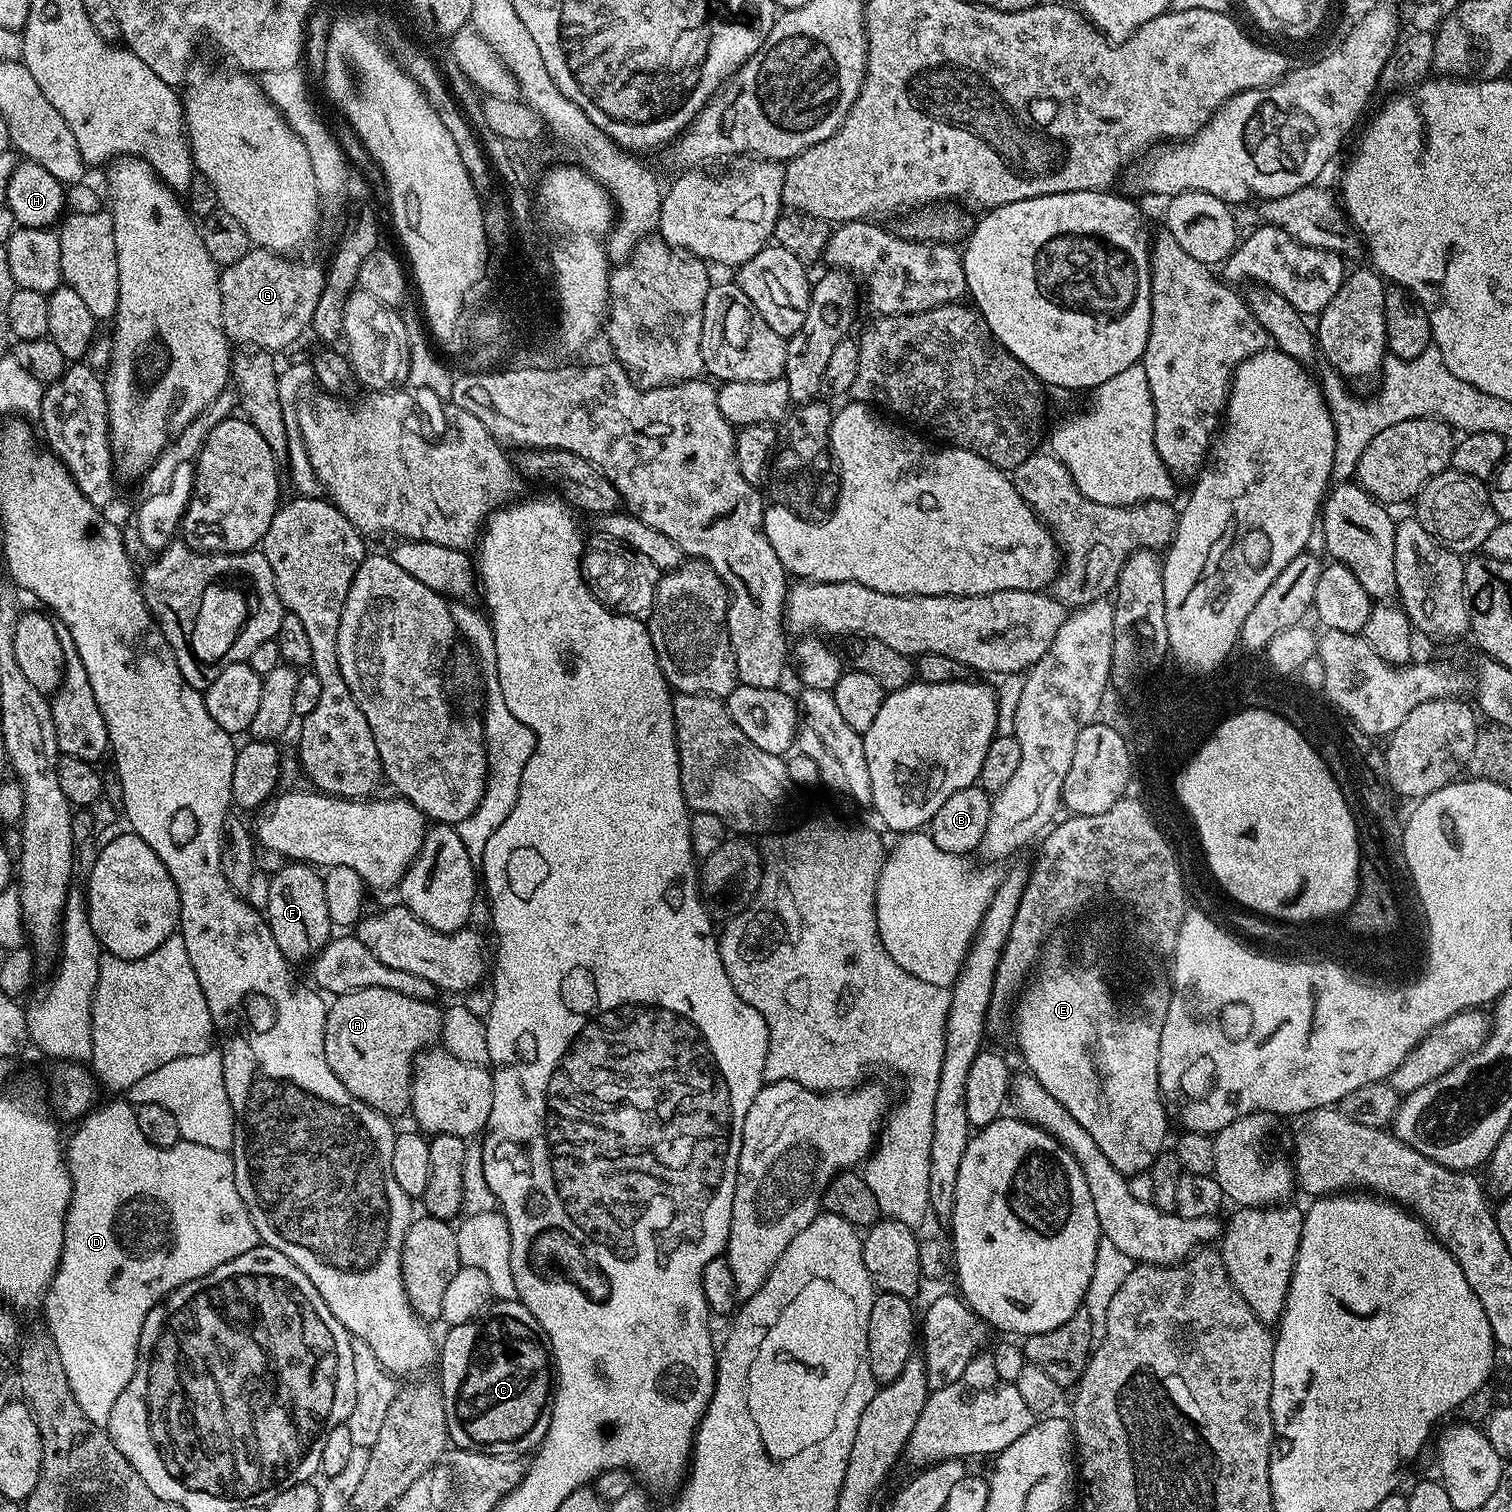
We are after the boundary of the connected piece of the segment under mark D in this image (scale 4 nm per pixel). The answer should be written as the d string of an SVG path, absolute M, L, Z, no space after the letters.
M112 1098L109 1104L103 1104L83 1117L75 1125L76 1133L66 1140L66 1159L68 1173L72 1179L72 1197L64 1223L64 1245L60 1255L60 1267L56 1269L52 1284L42 1301L42 1313L44 1312L45 1318L48 1319L46 1327L58 1346L58 1354L62 1354L62 1367L66 1370L70 1390L78 1406L82 1406L82 1414L86 1414L86 1418L90 1418L92 1424L107 1429L110 1410L114 1410L118 1394L126 1390L136 1369L138 1346L146 1314L150 1314L153 1306L160 1303L174 1289L218 1270L218 1266L238 1258L238 1254L246 1254L246 1250L254 1250L261 1243L261 1238L256 1233L254 1222L242 1202L242 1194L238 1194L238 1186L234 1182L234 1162L229 1153L210 1150L210 1146L198 1146L189 1140L179 1140L174 1146L159 1148L148 1141L146 1134L142 1134L142 1129L138 1126L136 1109L127 1099Z

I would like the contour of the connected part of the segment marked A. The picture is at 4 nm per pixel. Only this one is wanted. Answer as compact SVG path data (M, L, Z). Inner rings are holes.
M381 988L347 992L327 1005L324 1049L330 1070L334 1070L346 1090L389 1118L397 1118L403 1112L405 1115L410 1108L410 1080L407 1075L400 1076L400 1060L411 1065L417 1053L425 1047L424 1040L435 1041L440 1031L440 1016L434 1014L428 1017L428 1008L429 1005L423 1000ZM391 1000L397 1022L404 1024L404 1028L397 1030L397 1040L393 1044L388 1037L392 1032L392 1012L387 1004Z

